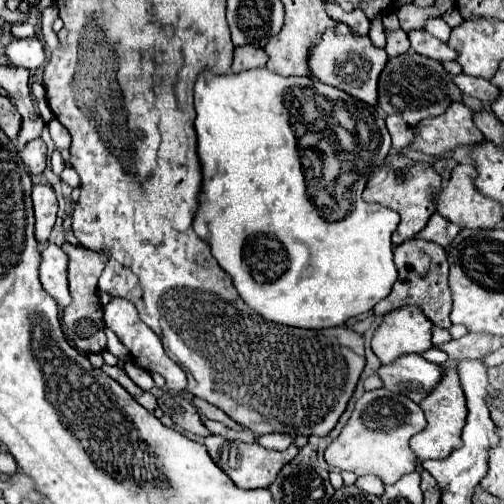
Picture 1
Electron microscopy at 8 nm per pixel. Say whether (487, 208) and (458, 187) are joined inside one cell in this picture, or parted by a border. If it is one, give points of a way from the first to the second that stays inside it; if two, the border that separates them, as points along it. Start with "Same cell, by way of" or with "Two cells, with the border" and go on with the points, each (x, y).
Same cell, by way of (471, 207)

